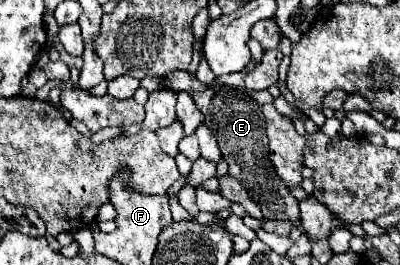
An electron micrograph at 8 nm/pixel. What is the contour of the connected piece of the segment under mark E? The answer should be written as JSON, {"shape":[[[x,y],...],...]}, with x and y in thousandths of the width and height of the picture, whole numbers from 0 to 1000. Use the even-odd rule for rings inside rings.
{"shape":[[[465,268],[430,275],[415,291],[415,321],[435,343],[465,343],[480,351],[480,374],[490,404],[510,426],[515,457],[510,472],[530,494],[530,509],[545,525],[545,555],[555,570],[555,592],[570,615],[570,660],[580,660],[590,683],[605,691],[605,706],[620,721],[630,758],[655,789],[660,826],[700,826],[700,834],[750,834],[745,811],[745,751],[725,728],[715,691],[690,660],[685,623],[670,585],[670,517],[665,517],[665,457],[650,419],[650,396],[620,366],[615,351],[585,336],[585,328],[545,328],[530,336],[510,313],[500,313],[490,291],[480,291]]]}

